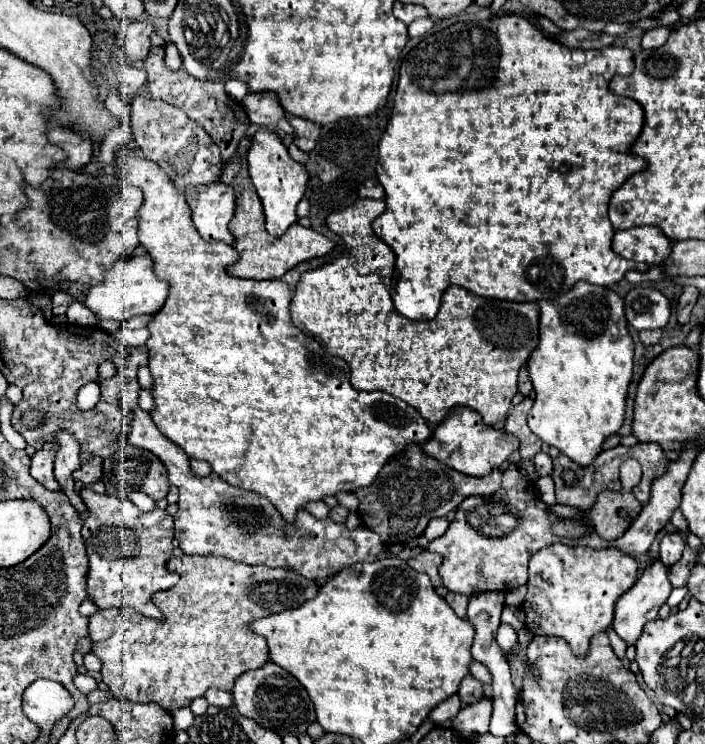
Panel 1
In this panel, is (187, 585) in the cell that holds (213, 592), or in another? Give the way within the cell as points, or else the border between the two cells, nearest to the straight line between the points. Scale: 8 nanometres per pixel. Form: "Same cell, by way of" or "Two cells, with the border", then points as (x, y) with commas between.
Same cell, by way of (201, 583)

